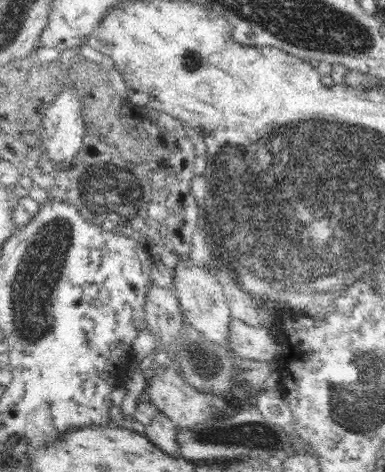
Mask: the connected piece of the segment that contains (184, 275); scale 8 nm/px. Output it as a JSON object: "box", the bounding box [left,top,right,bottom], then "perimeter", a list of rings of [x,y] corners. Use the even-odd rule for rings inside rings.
{"box":[173,259,232,354],"perimeter":[[[190,259],[182,260],[178,263],[173,275],[173,285],[179,291],[180,310],[185,317],[185,323],[188,327],[199,331],[204,339],[230,354],[227,334],[230,330],[232,316],[222,291],[222,285],[218,281],[218,276],[214,275],[214,268],[196,266]]]}

